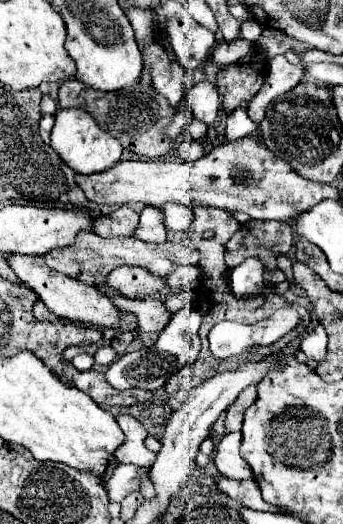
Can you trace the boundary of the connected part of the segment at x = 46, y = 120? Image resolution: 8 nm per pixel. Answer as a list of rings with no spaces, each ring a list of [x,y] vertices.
[[[42,115],[40,119],[40,137],[44,143],[50,143],[50,129],[54,125],[54,117],[52,115]]]

